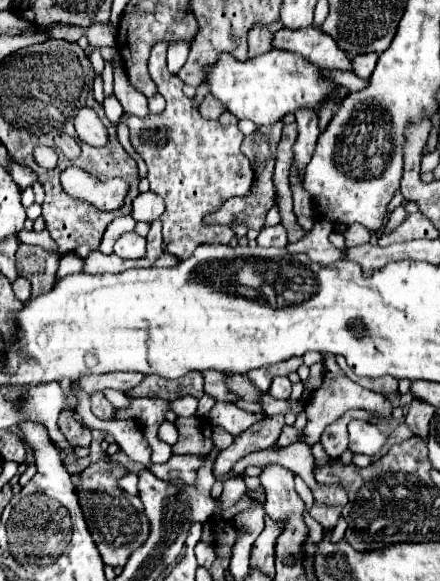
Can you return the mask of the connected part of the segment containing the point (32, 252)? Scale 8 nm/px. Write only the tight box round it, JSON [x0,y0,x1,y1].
[16,245,58,295]

